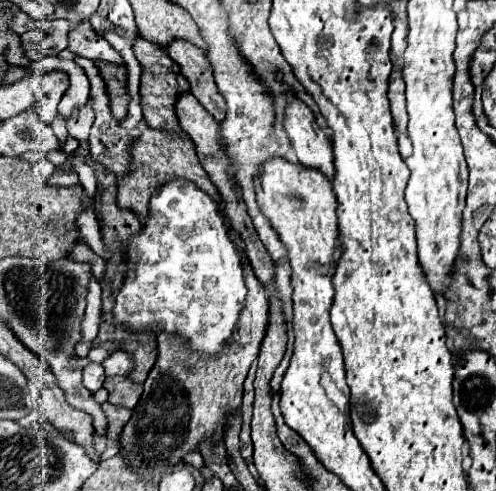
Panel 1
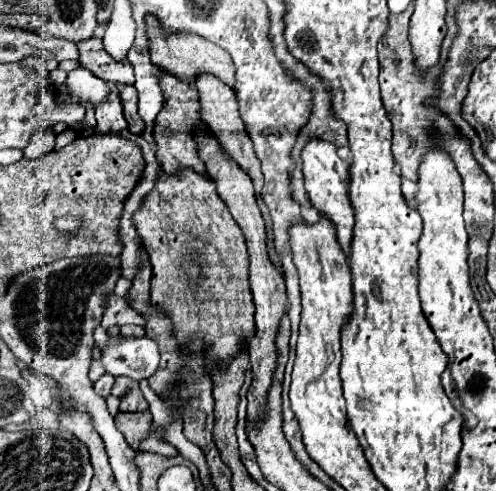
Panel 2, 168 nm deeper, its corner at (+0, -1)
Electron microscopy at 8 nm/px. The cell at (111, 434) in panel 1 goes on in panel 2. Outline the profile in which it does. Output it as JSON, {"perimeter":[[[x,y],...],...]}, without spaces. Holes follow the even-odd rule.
{"perimeter":[[[140,411],[140,413],[120,413],[116,417],[116,429],[124,435],[130,447],[138,451],[140,443],[150,435],[152,429],[152,413]]]}

